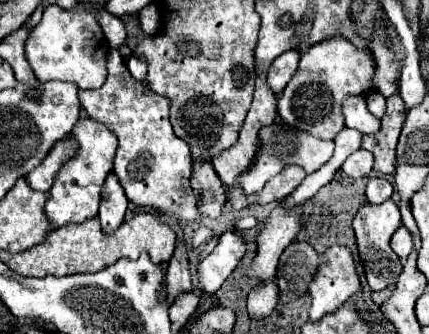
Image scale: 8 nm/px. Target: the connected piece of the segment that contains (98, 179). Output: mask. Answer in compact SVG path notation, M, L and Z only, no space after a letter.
M81 117L75 123L75 127L71 129L71 133L67 135L67 139L77 143L77 151L59 169L55 183L49 189L49 199L45 203L45 215L53 229L59 229L59 227L65 227L71 223L79 225L87 219L97 217L97 209L99 209L99 201L101 201L101 187L103 187L109 171L113 169L113 159L115 159L115 151L117 151L115 133L105 123L99 123L93 117Z

